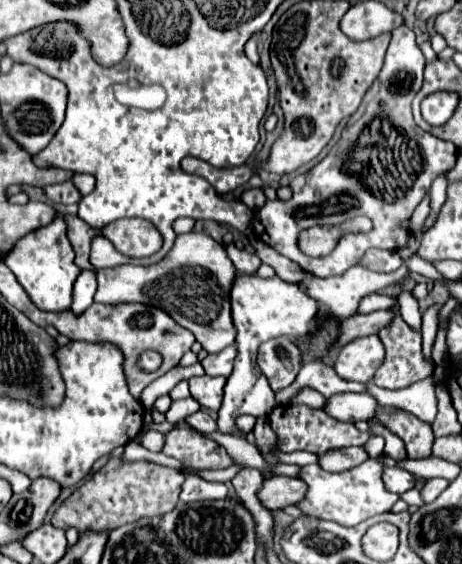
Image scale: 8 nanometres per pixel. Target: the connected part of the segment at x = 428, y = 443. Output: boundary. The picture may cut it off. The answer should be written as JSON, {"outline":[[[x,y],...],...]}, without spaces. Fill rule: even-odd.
{"outline":[[[378,409],[376,419],[404,441],[406,453],[410,459],[422,459],[422,457],[432,455],[434,433],[432,433],[430,423],[420,421],[416,415],[412,415],[404,409],[400,409],[396,413],[386,413],[386,411]]]}

